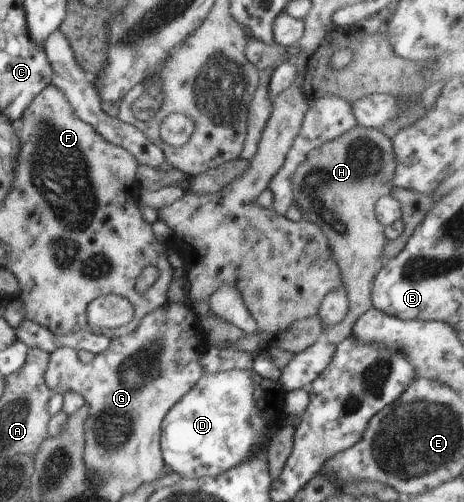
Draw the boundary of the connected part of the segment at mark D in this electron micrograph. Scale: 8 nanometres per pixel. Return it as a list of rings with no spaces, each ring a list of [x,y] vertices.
[[[252,369],[204,374],[201,380],[169,409],[162,422],[160,447],[166,467],[183,479],[196,480],[201,477],[217,477],[237,465],[243,465],[255,455],[261,455],[267,462],[269,445],[263,443],[263,439],[267,437],[265,431],[281,425],[287,416],[284,409],[287,392],[279,381],[264,379]]]

